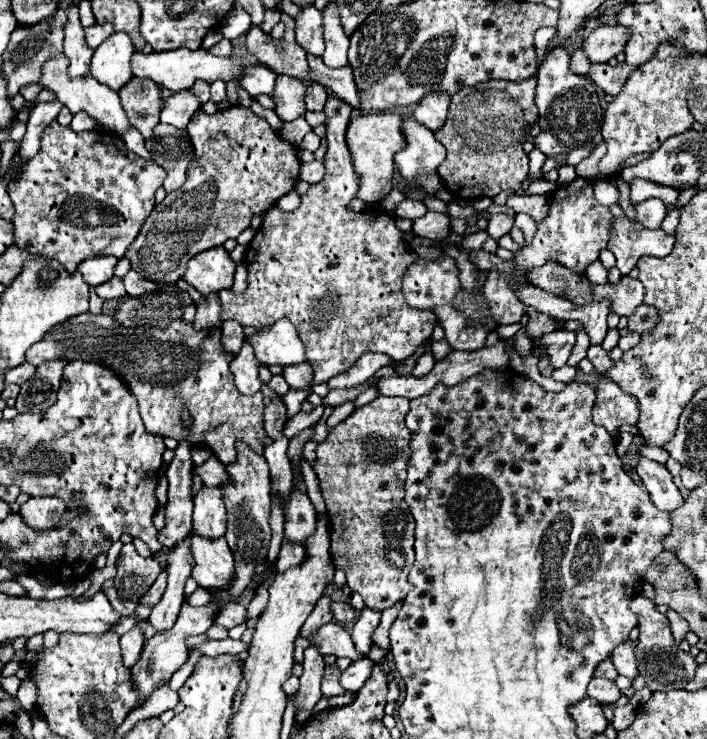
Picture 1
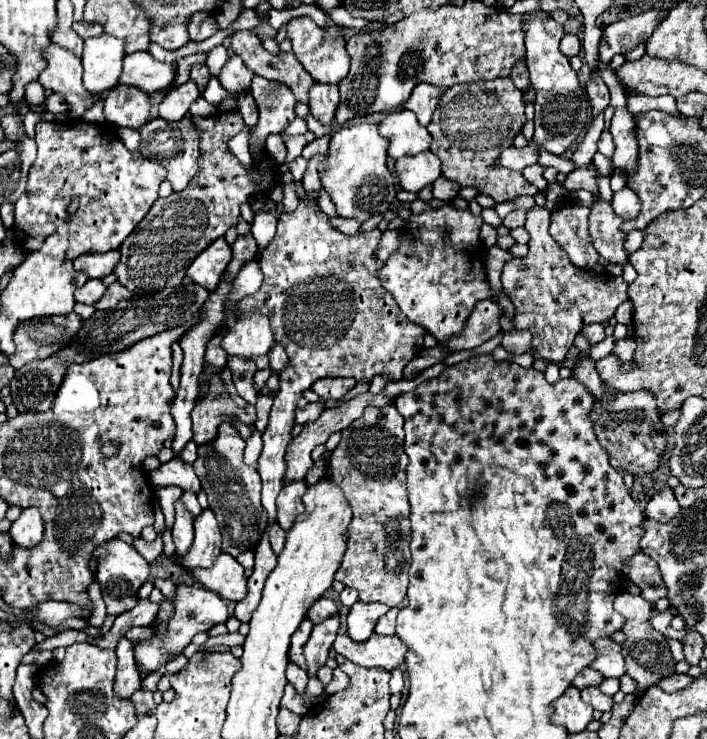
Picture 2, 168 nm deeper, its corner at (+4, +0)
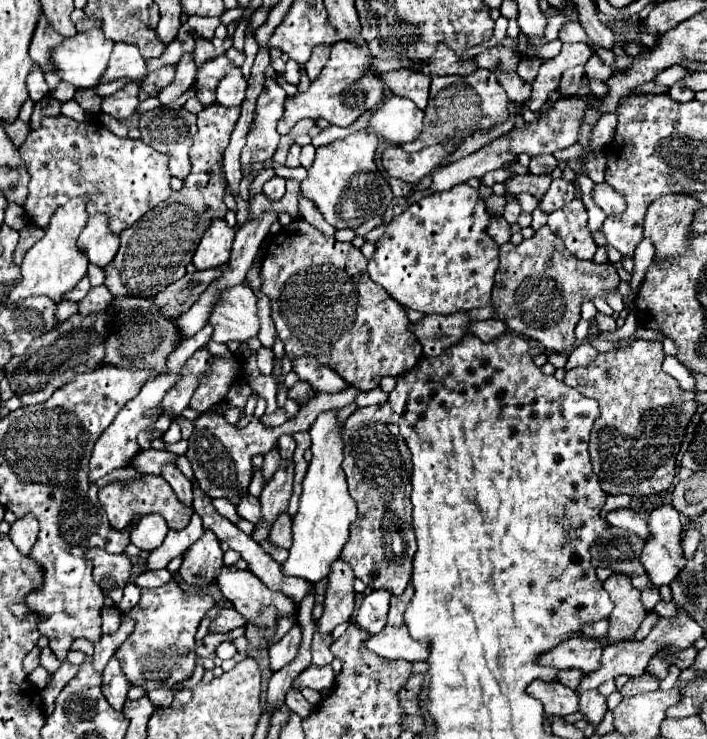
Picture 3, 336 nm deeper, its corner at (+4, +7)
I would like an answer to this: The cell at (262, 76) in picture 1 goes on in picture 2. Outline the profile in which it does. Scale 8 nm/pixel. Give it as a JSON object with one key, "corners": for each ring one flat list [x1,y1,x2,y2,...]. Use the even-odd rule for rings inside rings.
{"corners":[[238,55,230,57,228,63,224,65,222,73,218,75,220,83,224,85,224,89,228,89,228,91,232,91,232,93,248,91,250,85,252,85,252,77,254,77,252,69,248,69]]}

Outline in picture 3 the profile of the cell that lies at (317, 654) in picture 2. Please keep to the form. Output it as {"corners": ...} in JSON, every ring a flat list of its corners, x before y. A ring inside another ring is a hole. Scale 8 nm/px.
{"corners":[[336,560,332,564,332,574,328,574,328,592,324,600,324,616,316,620,316,630,320,634,328,634,338,624,350,620,354,612,354,574,352,568,344,560]]}

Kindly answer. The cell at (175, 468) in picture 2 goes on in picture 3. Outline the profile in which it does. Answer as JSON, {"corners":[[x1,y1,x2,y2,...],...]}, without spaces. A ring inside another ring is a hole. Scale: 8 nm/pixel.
{"corners":[[140,450,136,458,132,458,130,468,138,470,140,474,160,474,162,466,170,462,176,462,176,456,166,450]]}

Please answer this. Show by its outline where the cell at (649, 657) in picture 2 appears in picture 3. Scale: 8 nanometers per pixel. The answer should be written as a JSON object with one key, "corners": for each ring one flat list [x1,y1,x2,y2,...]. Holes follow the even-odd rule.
{"corners":[[610,574,602,586,614,602,614,610,608,616,608,640,632,640,640,622,646,618,646,608,640,602,640,590,636,590,624,574]]}

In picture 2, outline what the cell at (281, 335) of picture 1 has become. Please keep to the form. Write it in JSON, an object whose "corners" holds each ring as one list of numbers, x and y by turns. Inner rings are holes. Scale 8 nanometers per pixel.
{"corners":[[246,315,236,321,236,325,226,331,222,347,228,355,238,357,260,357,268,355,274,347,276,337,272,333,268,317]]}

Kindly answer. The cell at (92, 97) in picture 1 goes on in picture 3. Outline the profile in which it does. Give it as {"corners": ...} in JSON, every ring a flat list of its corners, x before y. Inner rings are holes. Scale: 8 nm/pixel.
{"corners":[[42,14,40,22,36,24,32,42,30,42,30,56,36,64,40,64,44,68,44,72,56,72,58,74,58,70,50,64,50,50,52,50,52,46,60,44,62,40,64,40,64,36,60,36,56,30,52,30,50,22]]}

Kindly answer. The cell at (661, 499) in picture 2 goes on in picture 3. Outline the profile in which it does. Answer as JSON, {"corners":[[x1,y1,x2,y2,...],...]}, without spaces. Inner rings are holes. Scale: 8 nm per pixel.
{"corners":[[662,506,662,508,656,508,652,514,650,514,650,520,648,520,648,530,650,530,650,538,648,542,644,544,644,550,640,554,640,562,650,578,650,582,660,588,660,586,670,586,670,582,680,574,680,570,686,566,686,558,682,554,682,522,680,522,680,514,670,506]]}

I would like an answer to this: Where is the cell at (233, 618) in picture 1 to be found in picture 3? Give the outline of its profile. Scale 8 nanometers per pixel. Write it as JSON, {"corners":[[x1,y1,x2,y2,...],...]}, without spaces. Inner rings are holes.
{"corners":[[170,580,158,588,142,590,140,602,128,612,136,618,136,626,126,642,116,650,124,676,132,686,140,686,146,692,156,688,172,690,178,682,192,676,196,666,194,634,204,614,214,606,214,600,204,592,184,592,176,580]]}

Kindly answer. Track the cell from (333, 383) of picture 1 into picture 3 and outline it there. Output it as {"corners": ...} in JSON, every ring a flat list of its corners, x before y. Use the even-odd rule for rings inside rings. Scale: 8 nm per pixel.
{"corners":[[312,356,296,358,296,362,292,362,292,370,300,376,300,380,308,382,318,392,334,394,348,388,348,382,344,382,340,374,330,370,330,366,316,362]]}

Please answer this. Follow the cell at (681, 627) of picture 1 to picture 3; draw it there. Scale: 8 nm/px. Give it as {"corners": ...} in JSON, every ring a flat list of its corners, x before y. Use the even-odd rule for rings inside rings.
{"corners":[[648,588,648,590,642,590,642,604,646,610,654,610,654,606,660,602,660,594,658,594,658,588]]}

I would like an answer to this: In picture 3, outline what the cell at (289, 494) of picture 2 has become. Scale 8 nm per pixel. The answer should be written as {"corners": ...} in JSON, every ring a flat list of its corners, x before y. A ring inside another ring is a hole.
{"corners":[[282,514,282,516,274,522,268,540,270,540,270,544,276,546,276,548,288,550,288,546,292,546,292,520,290,520,288,514]]}

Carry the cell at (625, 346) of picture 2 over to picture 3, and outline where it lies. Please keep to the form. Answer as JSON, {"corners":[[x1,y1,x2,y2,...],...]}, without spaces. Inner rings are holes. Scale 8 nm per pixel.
{"corners":[[584,342,576,350,572,350,572,354,568,358,568,364,566,364,566,370,578,368,578,366,588,366,596,356,598,356,598,352,592,348,592,344]]}

